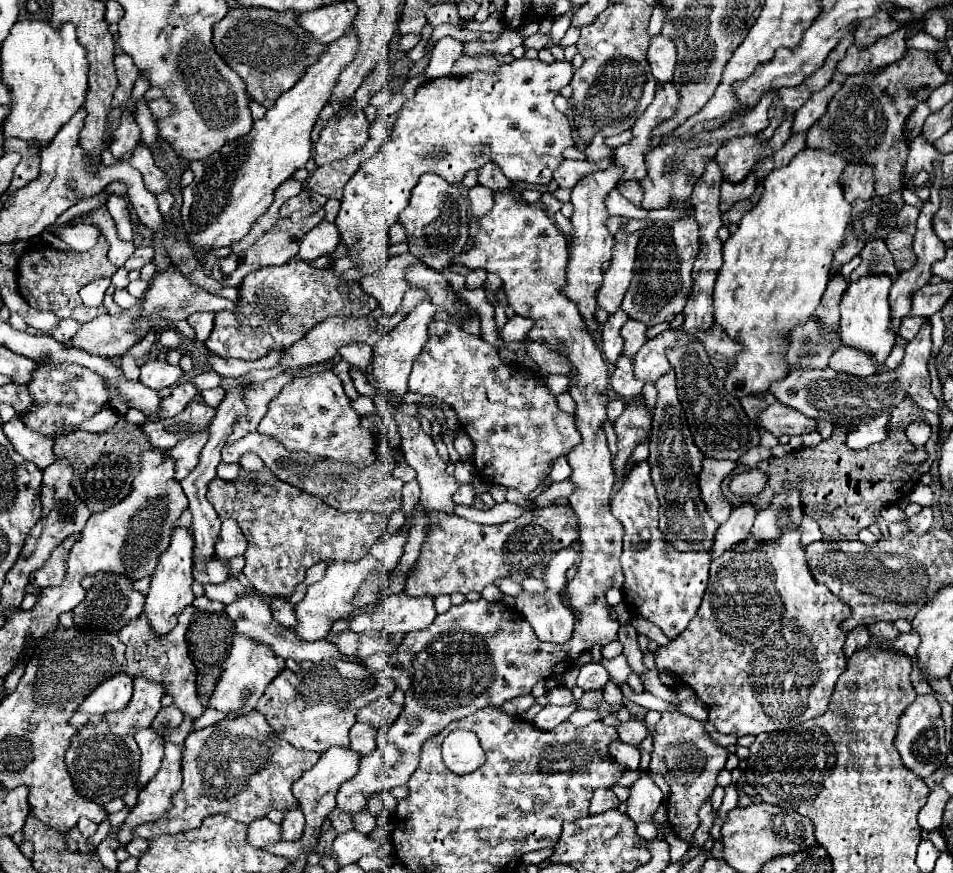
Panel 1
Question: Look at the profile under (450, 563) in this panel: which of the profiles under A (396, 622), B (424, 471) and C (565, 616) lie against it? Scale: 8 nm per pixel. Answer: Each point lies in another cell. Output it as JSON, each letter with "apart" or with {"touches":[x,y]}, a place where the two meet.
{"A":{"touches":[418,596]},"B":{"touches":[441,512]},"C":{"touches":[554,556]}}

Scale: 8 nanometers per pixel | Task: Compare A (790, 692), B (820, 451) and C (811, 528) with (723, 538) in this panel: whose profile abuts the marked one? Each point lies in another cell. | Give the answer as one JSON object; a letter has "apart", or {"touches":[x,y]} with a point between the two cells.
{"A":{"touches":[730,548]},"B":{"touches":[747,503]},"C":"apart"}

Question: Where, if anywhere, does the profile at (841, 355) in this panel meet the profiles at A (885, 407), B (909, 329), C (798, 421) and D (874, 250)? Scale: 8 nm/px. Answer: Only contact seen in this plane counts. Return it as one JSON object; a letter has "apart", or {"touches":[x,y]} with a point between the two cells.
{"A":{"touches":[853,374]},"B":"apart","C":"apart","D":"apart"}

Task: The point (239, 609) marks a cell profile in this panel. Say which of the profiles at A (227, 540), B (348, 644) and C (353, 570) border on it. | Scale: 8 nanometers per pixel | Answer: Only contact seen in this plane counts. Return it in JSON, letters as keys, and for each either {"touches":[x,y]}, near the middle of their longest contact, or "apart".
{"A":"apart","B":{"touches":[342,652]},"C":{"touches":[306,639]}}

